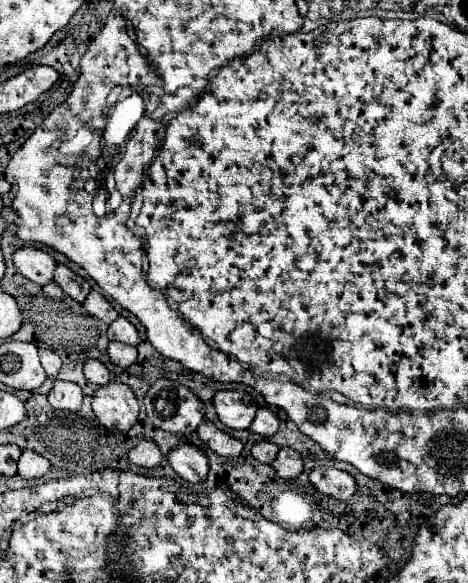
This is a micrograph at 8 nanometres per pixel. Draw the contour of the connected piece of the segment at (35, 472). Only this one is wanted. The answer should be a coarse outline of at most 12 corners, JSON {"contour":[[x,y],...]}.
{"contour":[[22,451],[18,475],[26,481],[48,473],[50,461]]}

